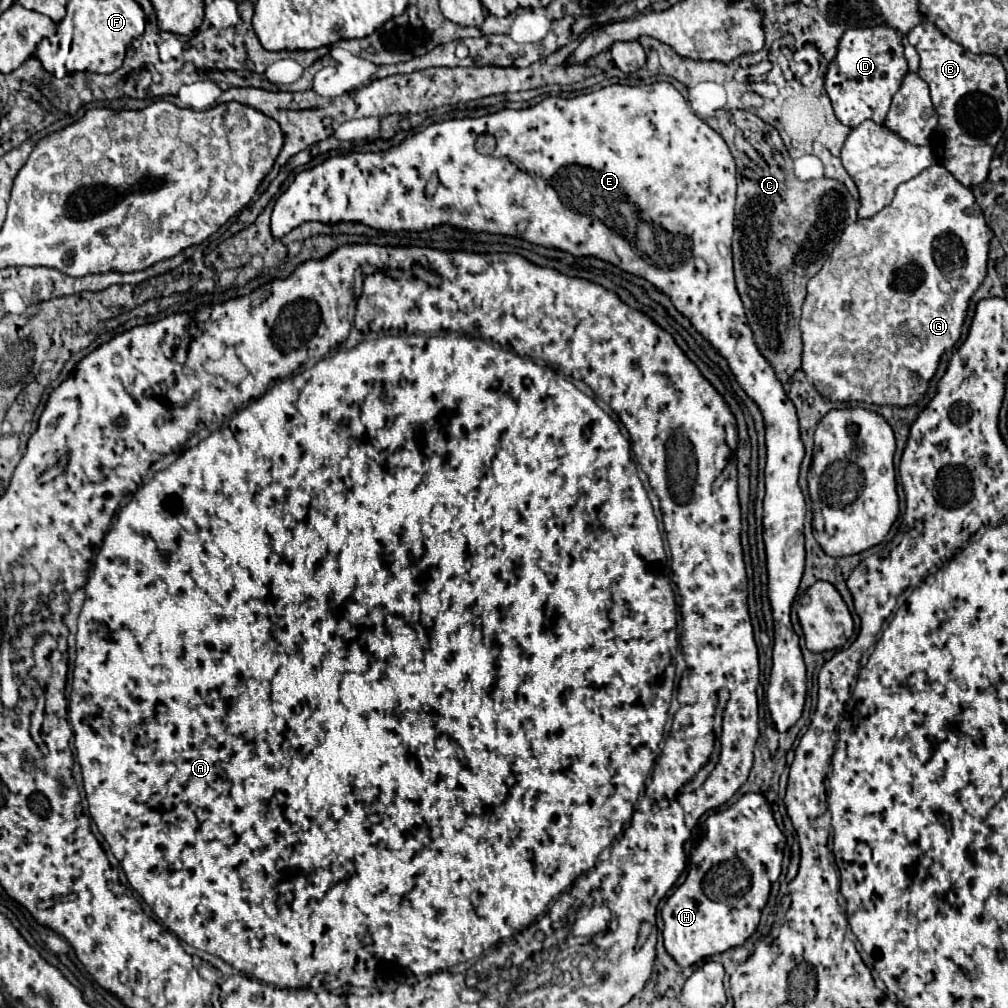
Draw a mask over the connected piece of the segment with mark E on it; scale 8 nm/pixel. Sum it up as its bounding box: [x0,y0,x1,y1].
[270,84,807,732]

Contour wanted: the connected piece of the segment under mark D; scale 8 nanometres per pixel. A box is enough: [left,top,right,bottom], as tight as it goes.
[825,26,909,128]

